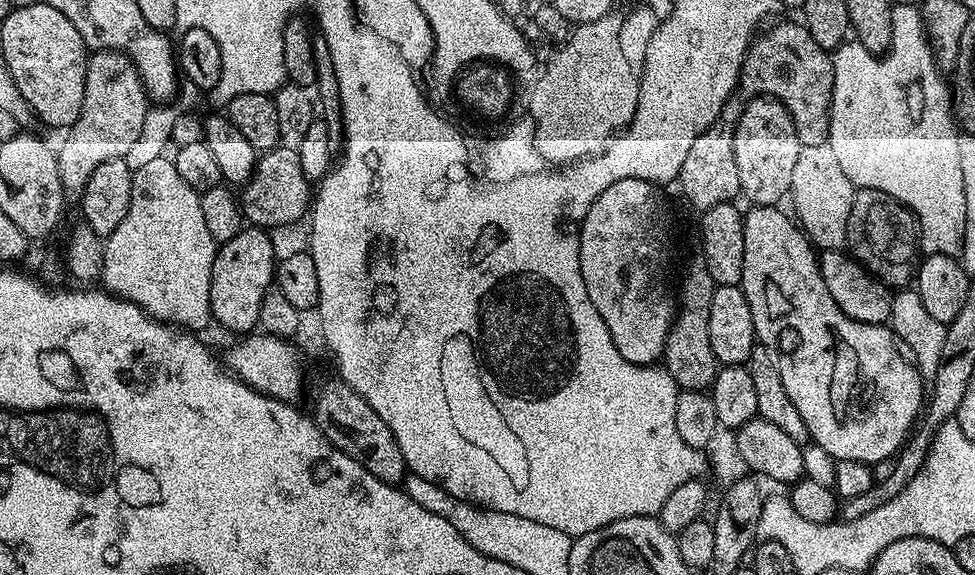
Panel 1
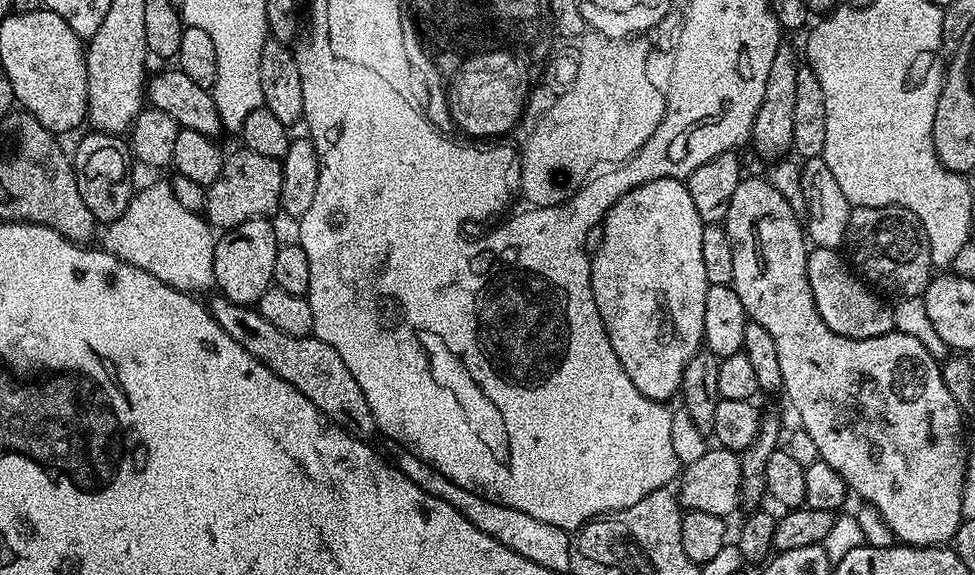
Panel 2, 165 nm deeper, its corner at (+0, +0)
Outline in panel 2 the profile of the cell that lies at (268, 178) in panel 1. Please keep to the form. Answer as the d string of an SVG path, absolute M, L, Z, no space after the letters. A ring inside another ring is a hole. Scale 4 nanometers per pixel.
M241 147L240 152L228 152L224 157L224 165L214 178L212 184L206 188L206 206L203 215L209 224L216 230L227 230L234 226L242 226L247 220L272 218L280 212L280 199L282 198L282 163L274 158L266 158L262 154L254 154L254 150Z

